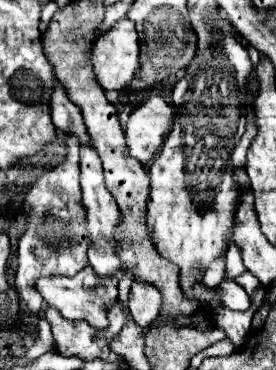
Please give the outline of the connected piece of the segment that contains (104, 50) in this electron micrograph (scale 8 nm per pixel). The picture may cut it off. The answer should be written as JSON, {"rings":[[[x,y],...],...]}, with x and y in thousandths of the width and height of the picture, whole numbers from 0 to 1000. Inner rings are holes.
{"rings":[[[438,49],[402,81],[380,81],[366,97],[351,97],[344,119],[330,119],[330,173],[344,189],[351,222],[373,232],[373,243],[453,243],[467,222],[489,211],[504,173],[504,97],[489,81],[489,65],[467,49]]]}

